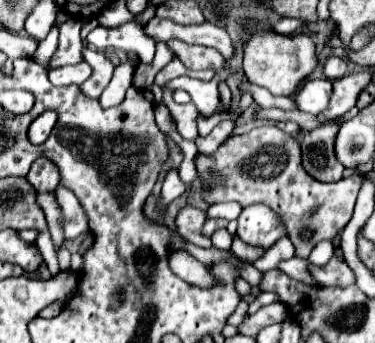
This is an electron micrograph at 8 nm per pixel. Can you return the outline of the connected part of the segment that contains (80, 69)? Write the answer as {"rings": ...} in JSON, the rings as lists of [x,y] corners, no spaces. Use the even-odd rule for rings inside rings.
{"rings":[[[80,63],[80,65],[72,65],[72,67],[50,69],[50,73],[48,73],[50,83],[56,85],[56,87],[82,85],[86,79],[90,79],[90,75],[92,75],[92,67],[88,63]]]}

